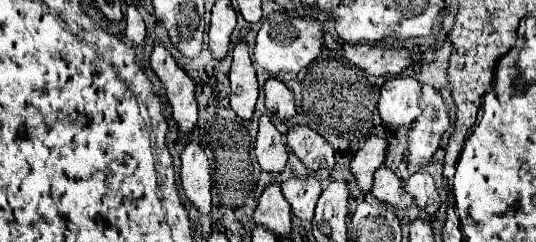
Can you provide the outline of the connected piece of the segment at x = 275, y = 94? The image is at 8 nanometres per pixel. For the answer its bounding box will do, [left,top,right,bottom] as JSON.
[264,79,294,121]

